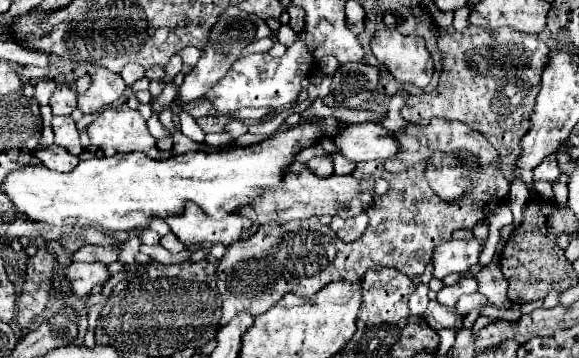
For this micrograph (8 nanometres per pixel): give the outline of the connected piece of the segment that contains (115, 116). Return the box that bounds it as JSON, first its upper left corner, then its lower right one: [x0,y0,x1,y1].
[86,106,170,160]

